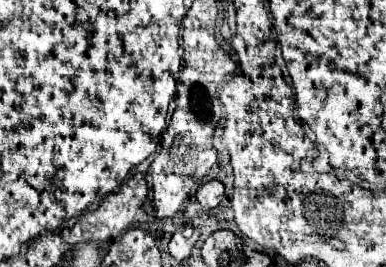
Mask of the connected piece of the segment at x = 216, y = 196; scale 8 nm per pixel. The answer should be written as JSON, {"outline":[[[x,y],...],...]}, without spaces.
{"outline":[[[209,180],[197,190],[197,200],[205,210],[215,208],[223,198],[223,184],[219,180]]]}

